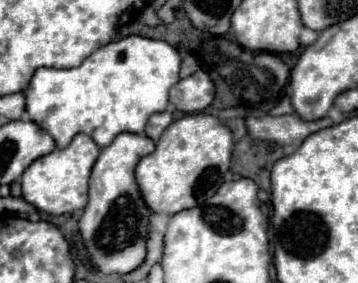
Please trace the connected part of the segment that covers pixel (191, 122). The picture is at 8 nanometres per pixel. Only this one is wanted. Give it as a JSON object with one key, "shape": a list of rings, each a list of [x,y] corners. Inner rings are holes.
{"shape":[[[185,115],[183,119],[173,121],[163,131],[155,151],[143,157],[135,169],[135,181],[147,209],[175,215],[183,209],[203,205],[211,193],[217,193],[229,171],[231,147],[231,131],[211,115]]]}

